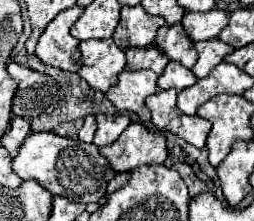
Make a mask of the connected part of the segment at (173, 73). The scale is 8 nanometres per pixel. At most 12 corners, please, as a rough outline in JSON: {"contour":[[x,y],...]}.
{"contour":[[170,61],[158,77],[160,89],[182,91],[196,75],[178,61]]}

